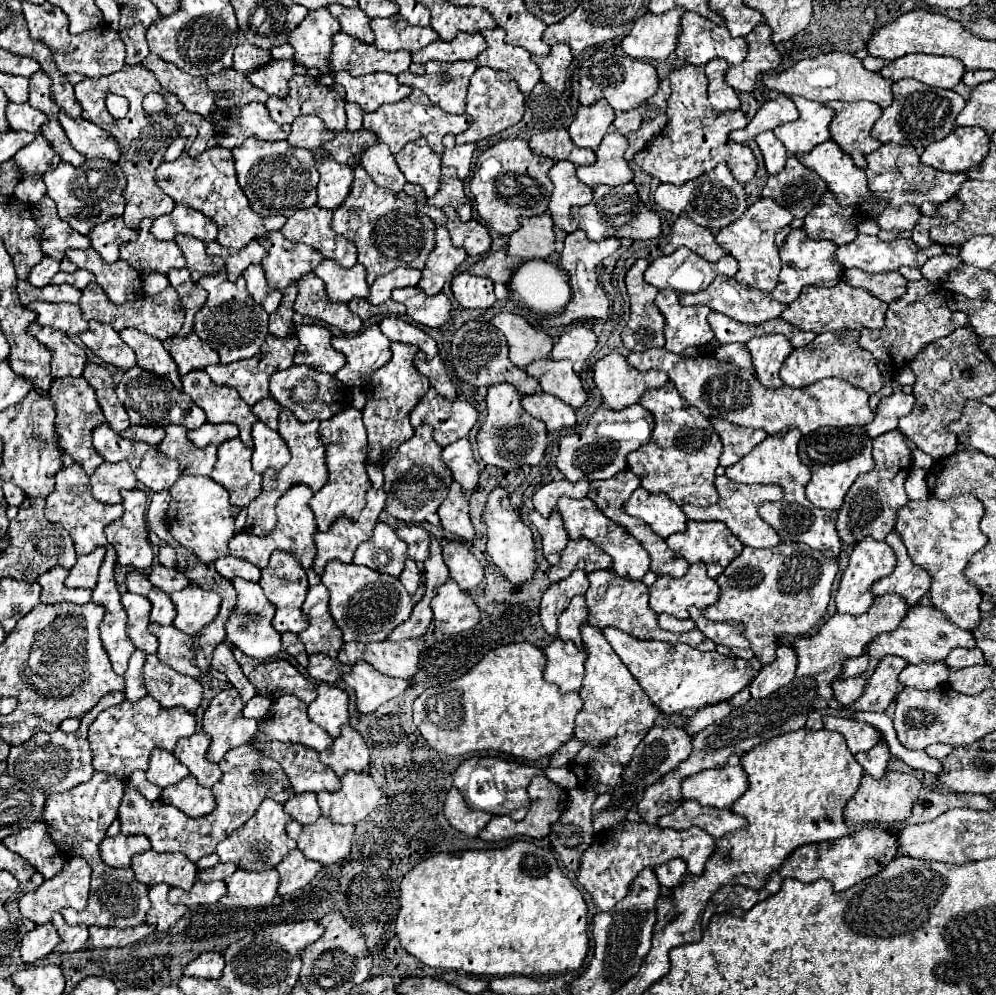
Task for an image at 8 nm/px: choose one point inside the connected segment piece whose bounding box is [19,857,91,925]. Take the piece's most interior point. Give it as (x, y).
(70, 888)

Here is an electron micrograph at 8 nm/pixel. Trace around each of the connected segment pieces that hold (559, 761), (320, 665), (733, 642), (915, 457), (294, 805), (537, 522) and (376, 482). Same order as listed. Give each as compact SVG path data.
M569 739L567 743L563 743L562 746L554 753L550 760L551 767L563 767L568 766L573 760L573 753L575 755L583 748L583 743L575 741L575 739Z
M323 653L319 655L309 655L309 667L307 673L321 683L335 683L343 675L343 665L337 659L331 659Z
M703 615L695 617L695 627L707 635L715 645L725 645L729 649L749 649L749 641L741 635L737 625L731 623L711 623Z
M916 448L911 453L911 459L915 468L923 468L929 470L935 461L930 455L927 455L920 449Z
M297 793L289 801L285 801L283 807L295 821L303 825L313 823L321 815L321 809L317 805L317 793Z
M531 511L529 521L535 525L535 529L541 535L541 545L543 545L545 559L551 565L555 565L555 561L559 561L559 553L565 549L565 545L569 541L559 511L553 511L551 517L541 517L537 511Z
M367 459L367 473L369 473L369 479L371 479L373 487L375 487L375 489L381 489L381 485L383 485L383 473L381 473L379 465L375 465L375 463L371 463L371 461Z

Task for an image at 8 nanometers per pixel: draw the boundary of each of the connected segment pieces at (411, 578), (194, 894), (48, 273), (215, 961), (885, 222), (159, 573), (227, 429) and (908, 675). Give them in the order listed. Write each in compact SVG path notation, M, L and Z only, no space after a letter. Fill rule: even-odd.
M411 559L405 561L405 569L403 569L399 581L405 585L405 589L407 589L411 595L415 593L415 589L417 589L419 583L421 583L421 573L419 573L415 561L411 561Z
M195 881L195 885L189 891L183 889L171 889L169 891L169 901L171 903L183 903L187 907L197 907L197 905L209 905L219 901L227 893L225 881Z
M43 257L43 261L31 269L27 281L31 285L35 285L35 287L45 287L45 285L49 285L51 277L57 271L59 271L59 263L55 259L51 259L51 257Z
M203 953L199 955L197 959L193 959L183 975L189 975L189 977L205 977L205 979L217 979L221 977L221 971L223 971L223 955L221 953Z
M903 205L899 209L887 207L883 211L883 215L875 217L875 221L879 223L881 229L899 229L899 231L905 231L905 229L913 229L915 227L919 215L921 215L919 209L911 207L911 205Z
M161 563L151 567L149 581L151 581L155 587L163 589L165 593L173 593L173 591L179 591L179 589L183 589L183 587L189 585L187 577L183 577L183 573L179 573L179 569L167 569L167 567L163 567Z
M203 423L199 429L193 429L187 433L189 441L197 447L207 447L207 445L221 445L223 441L227 439L233 439L233 437L239 437L239 429L231 423L221 423L221 425L215 425L215 423Z
M943 661L937 663L923 663L923 665L907 665L899 673L899 681L905 687L915 687L915 689L933 689L943 683L947 683L949 677L949 667Z

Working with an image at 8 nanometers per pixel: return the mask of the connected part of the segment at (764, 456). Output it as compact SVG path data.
M789 429L781 435L769 435L763 443L759 443L751 453L747 453L739 463L727 467L727 477L737 483L775 483L785 491L785 503L765 503L761 507L761 517L779 533L785 543L805 543L811 549L821 551L827 559L835 559L841 553L841 539L835 529L837 511L817 509L805 497L805 485L811 477L811 471L799 461L797 445L801 433L799 429Z

